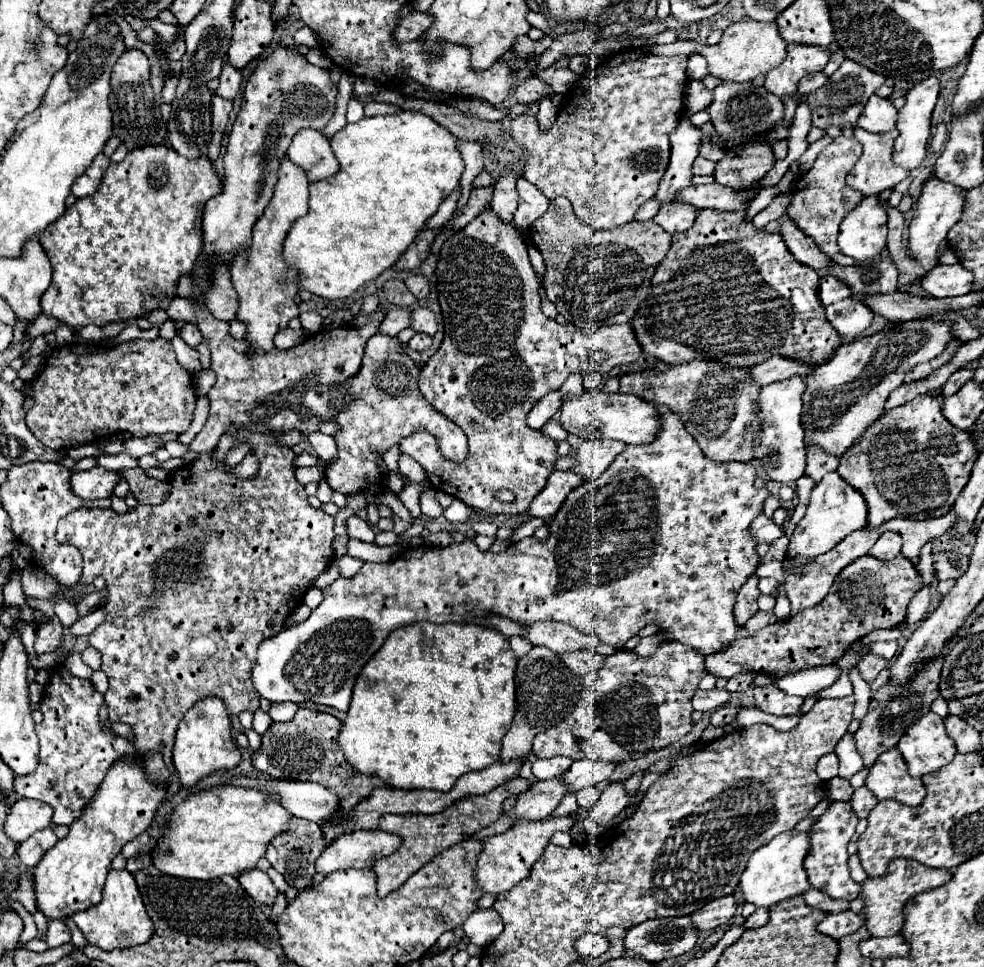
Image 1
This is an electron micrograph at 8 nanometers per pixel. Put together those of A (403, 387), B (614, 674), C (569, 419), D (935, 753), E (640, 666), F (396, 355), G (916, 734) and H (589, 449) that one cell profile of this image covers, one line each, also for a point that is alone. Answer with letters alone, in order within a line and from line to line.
A F
B E
C
D G
H

